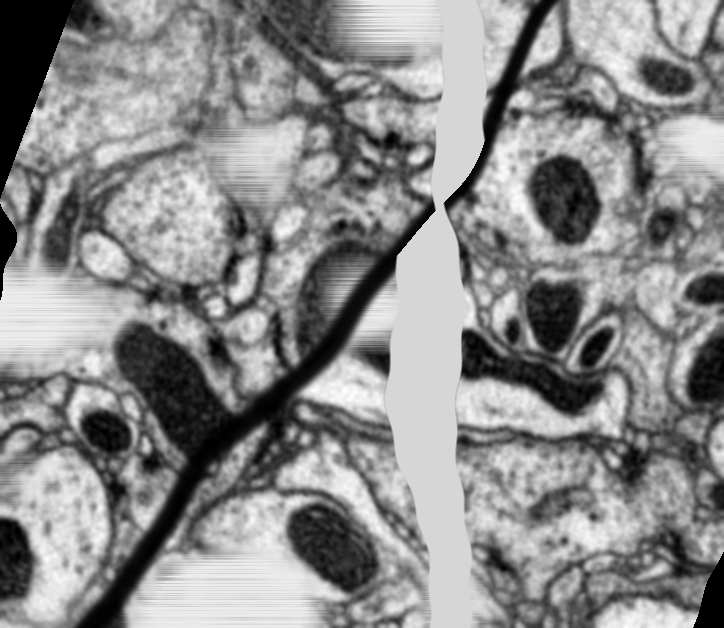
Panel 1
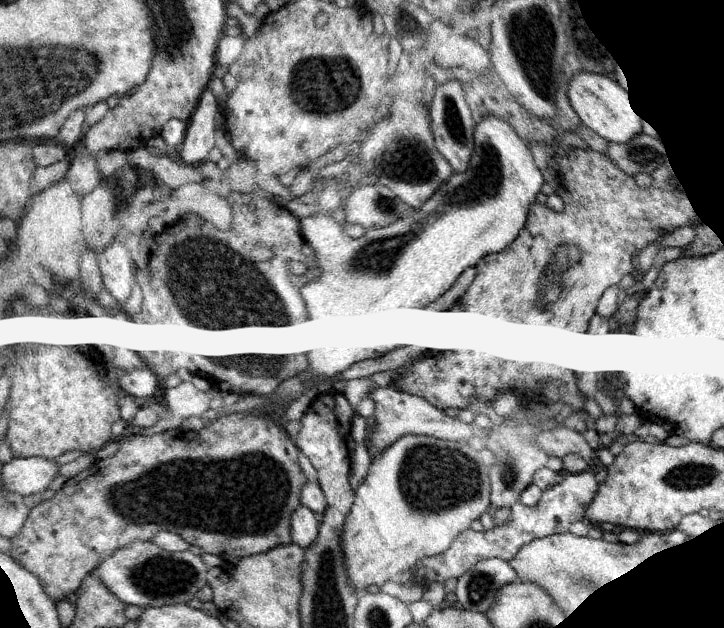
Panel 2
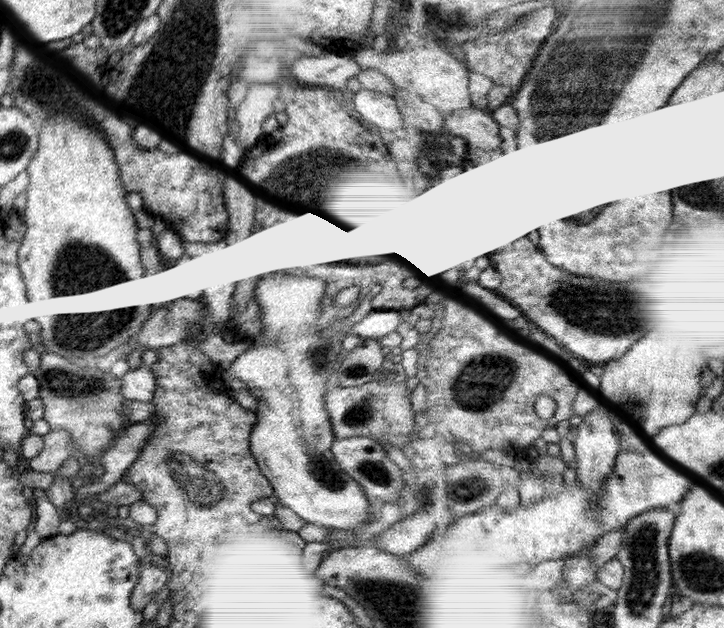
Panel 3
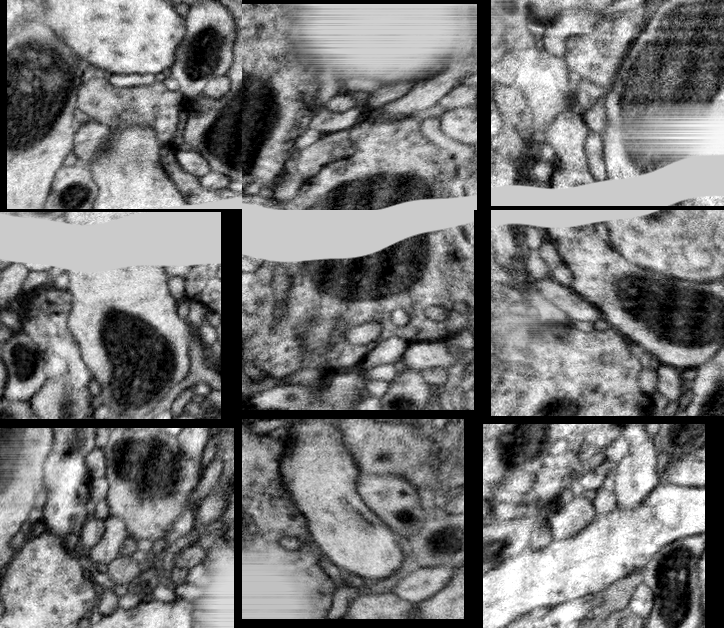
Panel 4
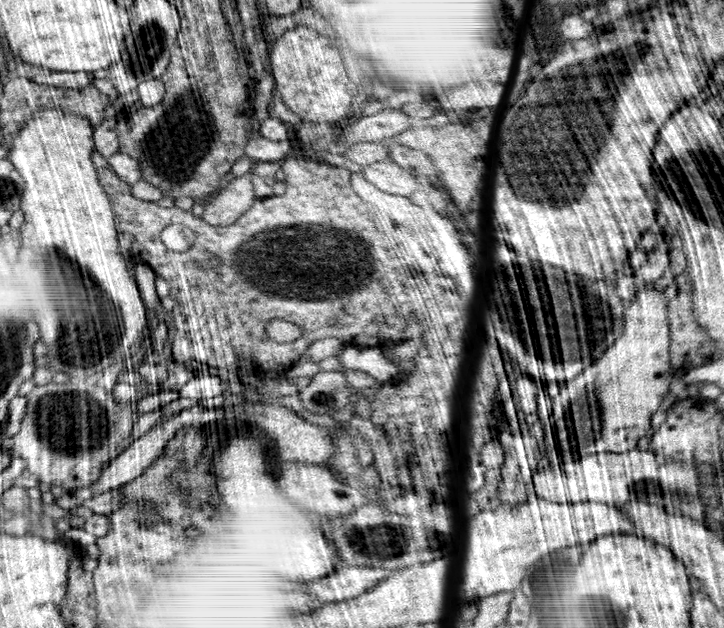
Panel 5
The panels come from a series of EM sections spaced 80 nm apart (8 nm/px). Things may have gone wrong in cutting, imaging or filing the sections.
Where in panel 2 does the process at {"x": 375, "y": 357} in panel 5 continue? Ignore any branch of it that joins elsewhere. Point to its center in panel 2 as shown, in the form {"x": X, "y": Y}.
{"x": 381, "y": 279}

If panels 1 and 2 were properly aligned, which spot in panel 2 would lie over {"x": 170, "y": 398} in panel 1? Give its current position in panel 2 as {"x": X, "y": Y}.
{"x": 189, "y": 505}

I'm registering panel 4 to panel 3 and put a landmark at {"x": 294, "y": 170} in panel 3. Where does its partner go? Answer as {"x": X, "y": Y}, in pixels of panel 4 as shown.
{"x": 358, "y": 185}

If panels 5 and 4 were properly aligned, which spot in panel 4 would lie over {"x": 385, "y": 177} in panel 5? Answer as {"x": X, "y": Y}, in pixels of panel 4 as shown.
{"x": 462, "y": 122}

